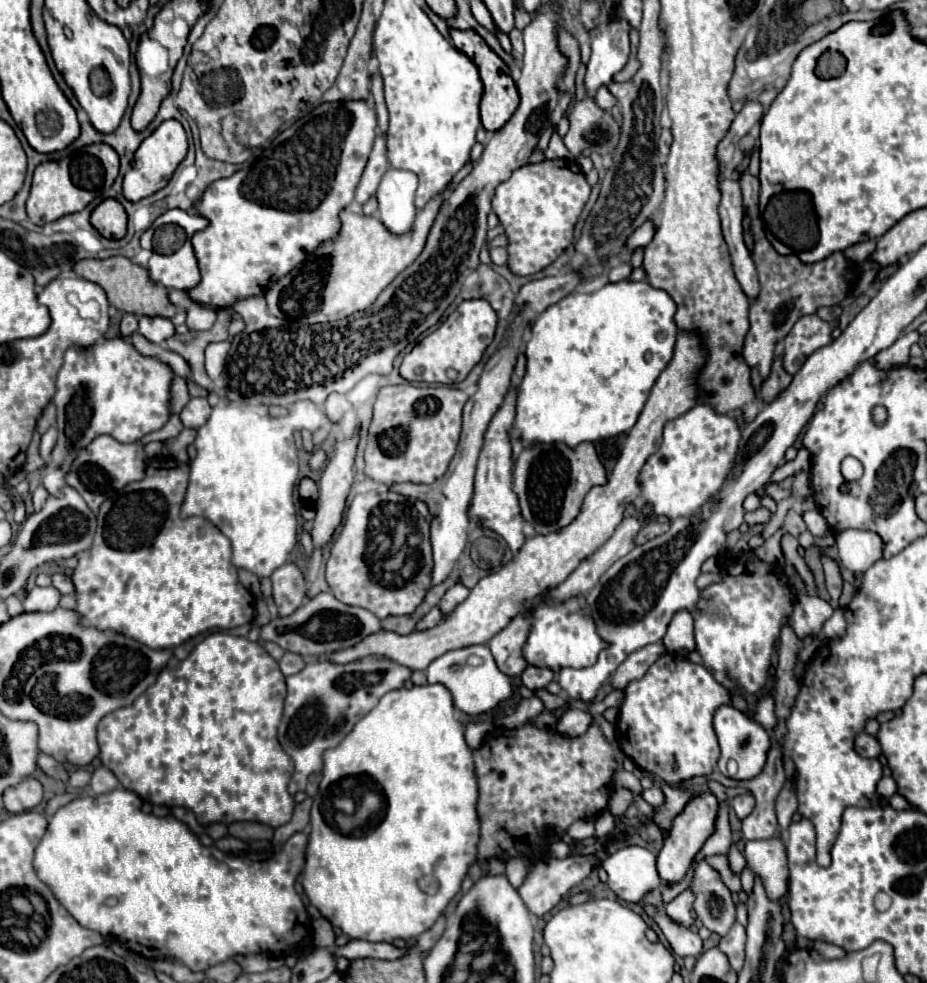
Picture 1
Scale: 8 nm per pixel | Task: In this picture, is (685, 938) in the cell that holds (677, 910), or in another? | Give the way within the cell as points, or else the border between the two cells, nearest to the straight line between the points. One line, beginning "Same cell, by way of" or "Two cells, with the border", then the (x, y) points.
Two cells, with the border (664, 910), (671, 921), (686, 928), (694, 927)

